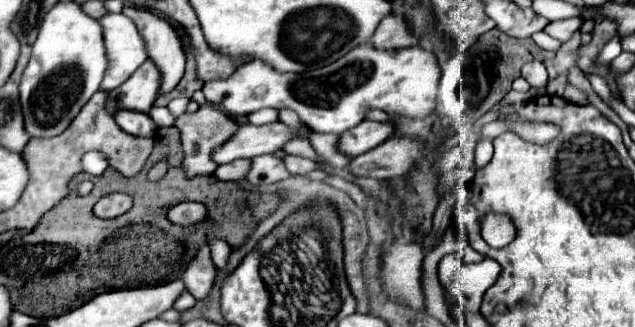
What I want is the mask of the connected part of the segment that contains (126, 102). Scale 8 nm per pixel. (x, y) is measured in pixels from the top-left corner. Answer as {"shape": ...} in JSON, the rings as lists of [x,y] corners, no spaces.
{"shape":[[[148,59],[126,83],[122,83],[122,87],[110,91],[106,109],[110,113],[120,107],[128,107],[132,111],[150,111],[150,107],[158,97],[160,85],[162,75],[158,67]]]}

